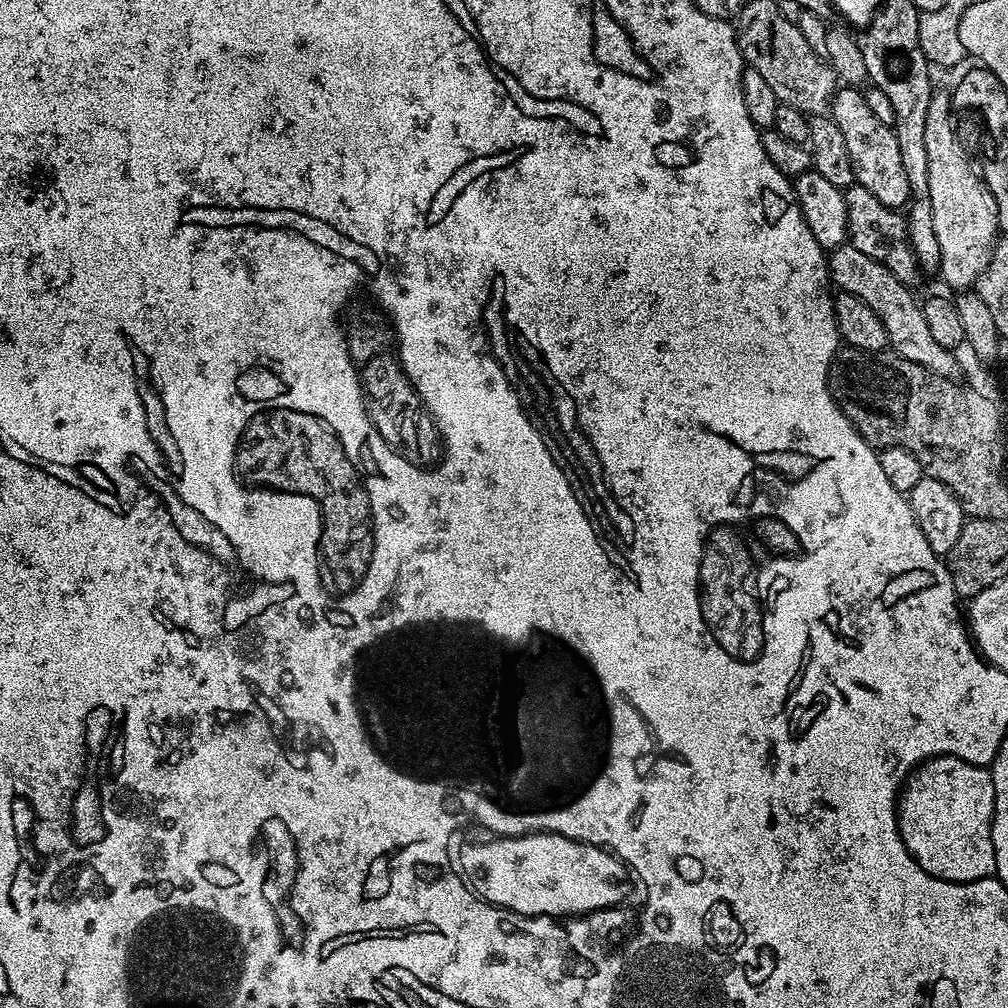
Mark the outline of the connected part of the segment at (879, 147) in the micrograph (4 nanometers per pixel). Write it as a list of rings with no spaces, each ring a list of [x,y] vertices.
[[[837,87],[830,105],[830,119],[838,126],[838,130],[842,130],[846,150],[850,150],[856,183],[866,186],[866,190],[870,190],[878,202],[897,210],[903,209],[910,200],[910,182],[906,182],[902,150],[898,150],[895,131],[870,111],[864,92],[859,87]]]

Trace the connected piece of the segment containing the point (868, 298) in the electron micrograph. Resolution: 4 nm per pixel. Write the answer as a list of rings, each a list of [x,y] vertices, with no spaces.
[[[845,242],[840,247],[831,249],[828,274],[831,283],[839,291],[854,294],[854,298],[862,298],[862,302],[866,302],[866,306],[870,306],[870,310],[874,310],[874,314],[882,318],[891,351],[897,356],[918,362],[918,366],[926,366],[926,370],[939,376],[952,378],[957,375],[956,360],[952,357],[955,355],[949,349],[938,346],[937,340],[931,336],[921,301],[916,301],[912,297],[913,289],[898,282],[898,278],[894,278],[894,274],[890,274],[890,270],[882,266],[882,262],[874,262],[874,258],[862,254],[862,250],[854,250],[852,244]]]

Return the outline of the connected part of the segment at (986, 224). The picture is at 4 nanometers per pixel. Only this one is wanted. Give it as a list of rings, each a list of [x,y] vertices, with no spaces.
[[[933,91],[930,102],[930,114],[926,114],[926,163],[930,165],[930,214],[934,218],[934,234],[938,237],[940,251],[941,276],[955,290],[968,290],[980,279],[990,262],[992,245],[998,239],[1000,223],[998,222],[998,202],[994,202],[994,194],[984,185],[981,173],[972,169],[960,140],[956,137],[956,128],[952,125],[952,97],[947,91]]]

